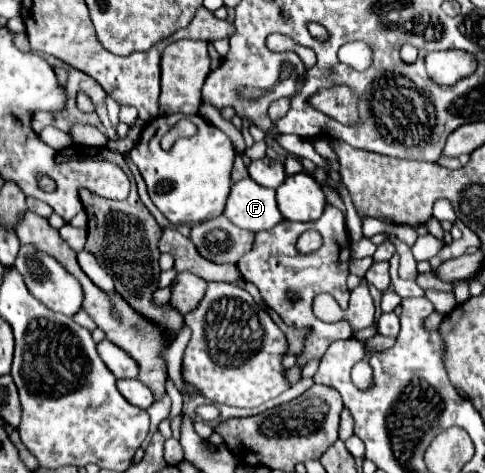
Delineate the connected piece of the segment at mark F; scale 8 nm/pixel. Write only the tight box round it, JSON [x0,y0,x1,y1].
[224,178,284,232]

